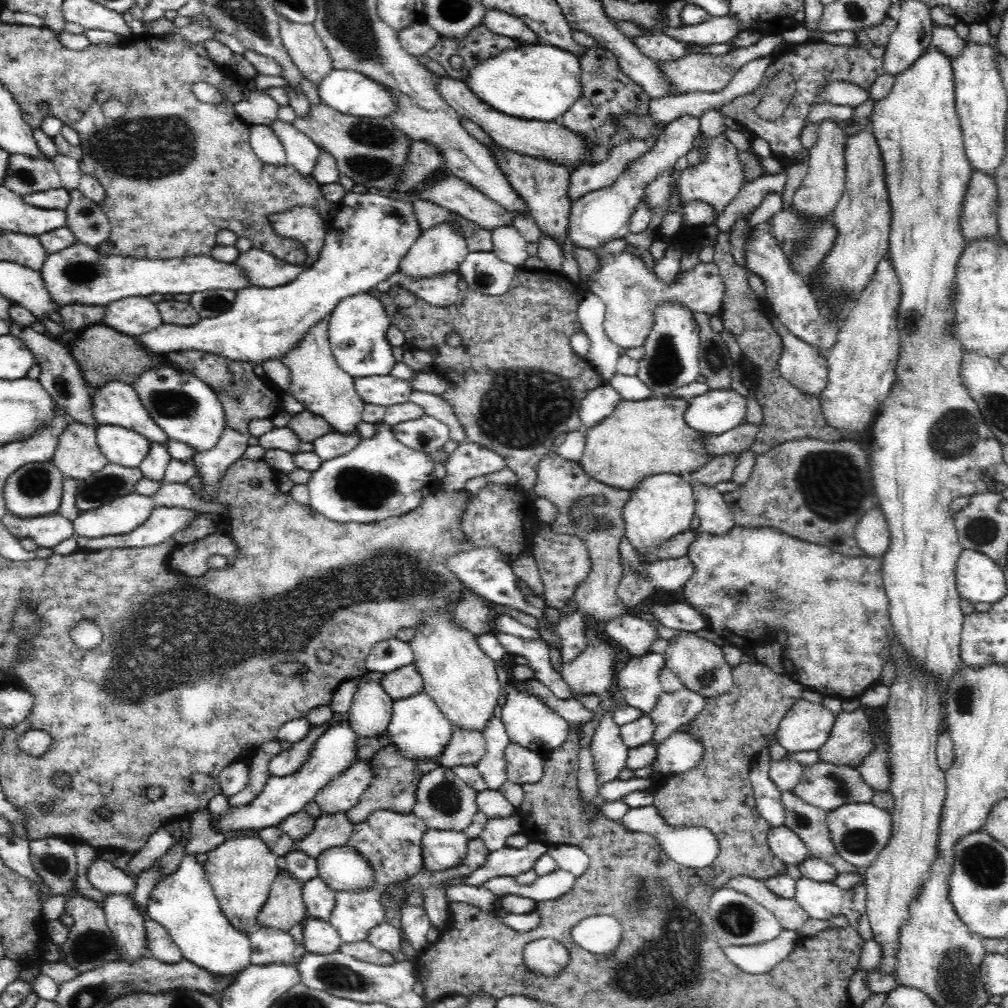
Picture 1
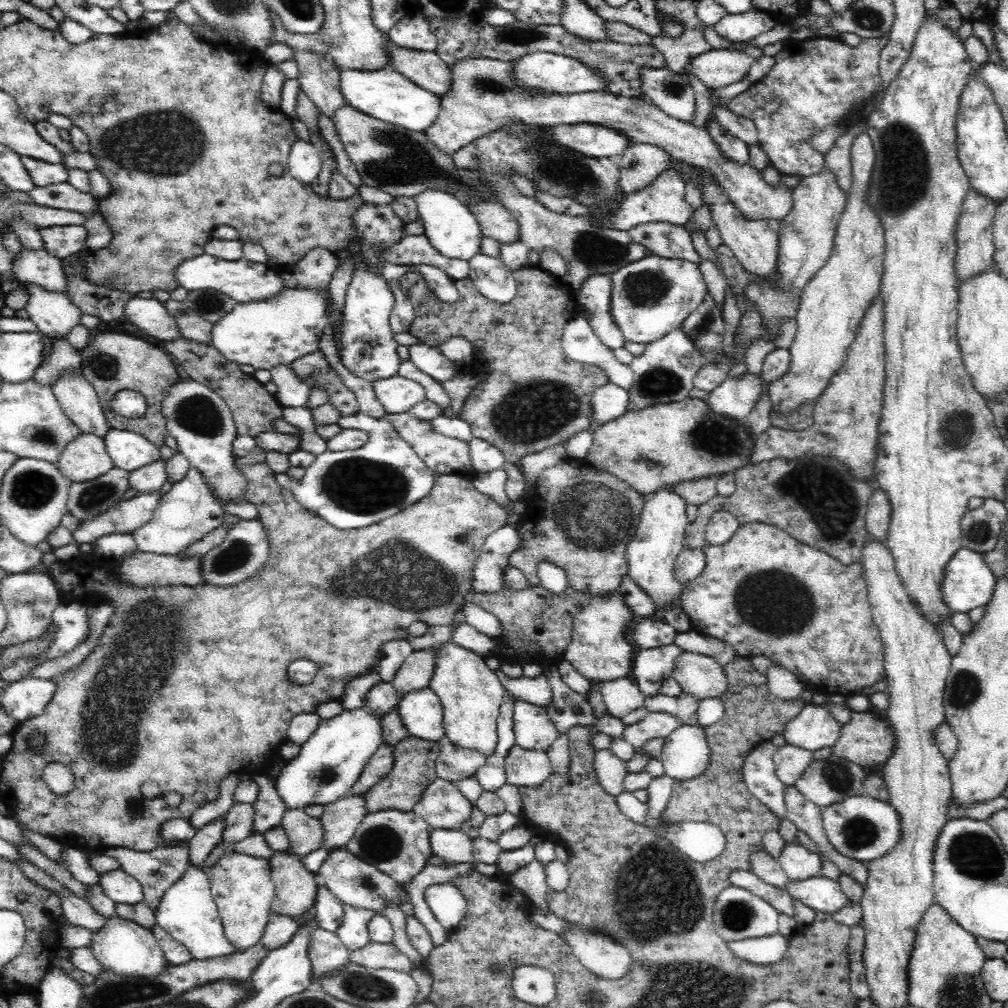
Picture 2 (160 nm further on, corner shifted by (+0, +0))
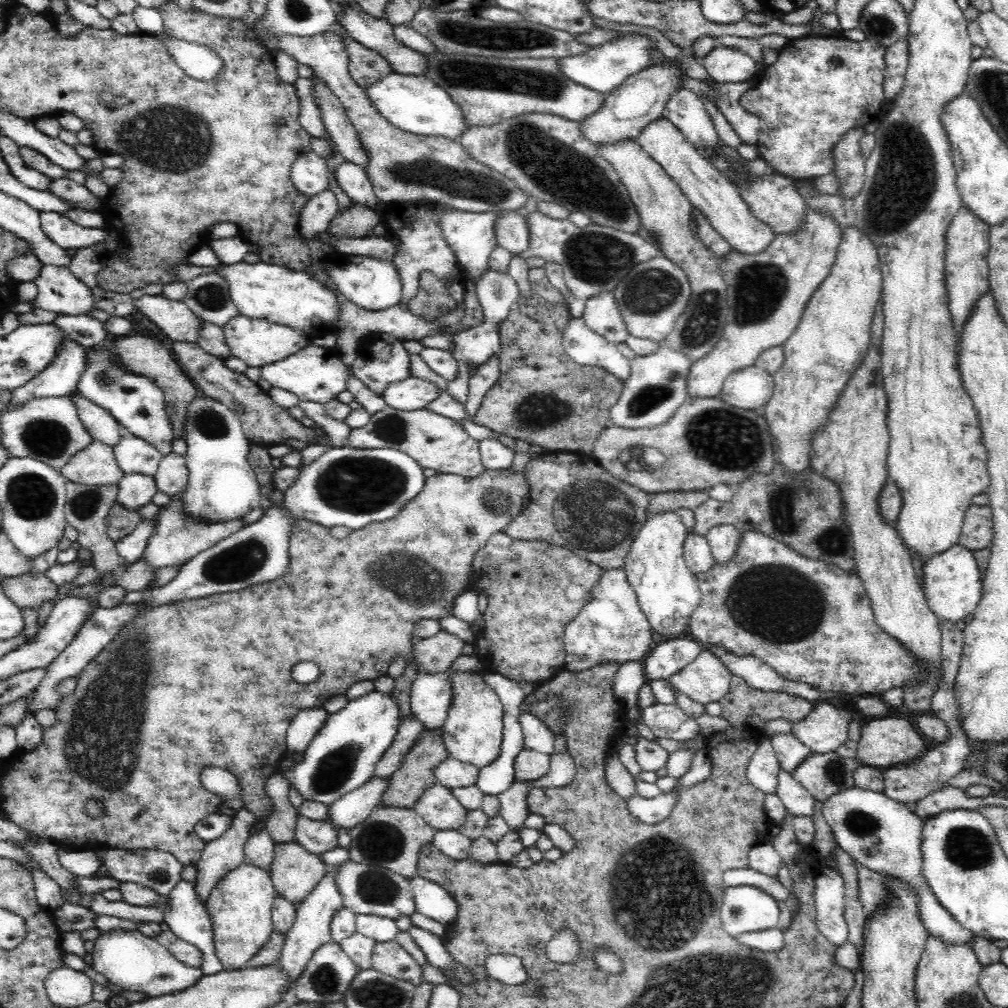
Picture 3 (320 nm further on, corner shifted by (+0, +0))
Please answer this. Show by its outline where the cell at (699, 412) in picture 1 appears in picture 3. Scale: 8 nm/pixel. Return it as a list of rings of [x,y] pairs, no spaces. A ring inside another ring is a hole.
[[[754,364],[730,373],[718,396],[736,408],[761,411],[774,387],[773,376]]]

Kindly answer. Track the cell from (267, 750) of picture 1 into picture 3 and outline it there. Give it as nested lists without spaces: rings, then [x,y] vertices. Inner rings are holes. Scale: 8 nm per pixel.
[[[240,809],[232,816],[230,826],[222,836],[206,843],[196,864],[197,896],[207,902],[218,881],[244,863],[245,844],[251,837],[250,827],[257,821],[254,813]]]

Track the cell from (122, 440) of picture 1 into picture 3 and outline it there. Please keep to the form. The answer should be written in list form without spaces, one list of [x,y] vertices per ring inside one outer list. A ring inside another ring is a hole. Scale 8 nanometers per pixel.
[[[122,437],[113,446],[114,457],[124,475],[142,473],[153,477],[163,455],[149,441],[135,437]]]

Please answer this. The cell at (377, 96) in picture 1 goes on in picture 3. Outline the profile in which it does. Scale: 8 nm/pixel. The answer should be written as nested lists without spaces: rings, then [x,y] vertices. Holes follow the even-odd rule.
[[[392,71],[381,81],[368,85],[367,98],[390,124],[415,135],[446,137],[456,141],[466,132],[467,123],[460,107],[450,98],[444,88],[426,75],[402,74]]]

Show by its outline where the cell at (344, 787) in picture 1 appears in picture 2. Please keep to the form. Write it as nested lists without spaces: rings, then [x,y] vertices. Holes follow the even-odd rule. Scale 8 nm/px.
[[[383,744],[377,748],[368,764],[363,766],[364,770],[356,786],[348,792],[348,795],[366,794],[379,780],[382,780],[394,766],[394,751],[395,746],[391,744]]]

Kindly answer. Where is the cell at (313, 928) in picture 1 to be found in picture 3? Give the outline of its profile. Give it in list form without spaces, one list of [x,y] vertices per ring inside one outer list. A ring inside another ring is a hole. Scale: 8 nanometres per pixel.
[[[333,941],[328,942],[316,949],[312,958],[307,962],[302,974],[298,976],[294,994],[296,1002],[310,1002],[312,1004],[323,1004],[324,1002],[341,1001],[347,988],[357,975],[357,965],[350,960],[350,957],[341,949],[341,945]]]

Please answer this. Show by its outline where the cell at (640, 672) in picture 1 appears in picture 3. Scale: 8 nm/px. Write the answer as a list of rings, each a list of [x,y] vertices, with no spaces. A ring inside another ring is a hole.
[[[688,638],[669,639],[659,643],[658,646],[646,656],[644,672],[648,681],[668,679],[678,674],[682,668],[696,660],[703,652],[704,646],[696,640]]]

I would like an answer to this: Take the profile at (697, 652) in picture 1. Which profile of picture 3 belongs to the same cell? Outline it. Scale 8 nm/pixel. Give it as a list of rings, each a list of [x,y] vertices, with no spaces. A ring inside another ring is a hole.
[[[704,648],[696,660],[669,678],[672,688],[706,706],[726,696],[730,691],[731,676],[720,658]]]

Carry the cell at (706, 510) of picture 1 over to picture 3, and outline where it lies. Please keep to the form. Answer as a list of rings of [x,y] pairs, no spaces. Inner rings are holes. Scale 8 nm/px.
[[[721,524],[710,528],[705,535],[715,563],[725,565],[737,552],[741,532],[733,524]]]

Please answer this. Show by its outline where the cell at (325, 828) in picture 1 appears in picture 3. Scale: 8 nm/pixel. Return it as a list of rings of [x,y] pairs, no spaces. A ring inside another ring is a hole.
[[[372,776],[361,788],[348,792],[328,805],[327,820],[338,830],[349,831],[350,828],[356,827],[380,805],[388,784],[389,776]]]

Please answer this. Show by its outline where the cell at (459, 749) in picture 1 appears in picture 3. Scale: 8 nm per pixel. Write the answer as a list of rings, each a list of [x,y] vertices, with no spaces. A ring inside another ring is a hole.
[[[450,756],[435,768],[437,782],[450,790],[470,788],[477,784],[478,768],[472,764],[462,763]]]

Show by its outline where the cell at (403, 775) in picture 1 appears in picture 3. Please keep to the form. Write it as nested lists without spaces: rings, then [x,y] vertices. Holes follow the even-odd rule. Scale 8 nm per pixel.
[[[442,728],[427,730],[422,734],[415,745],[407,752],[400,768],[389,776],[389,784],[386,792],[383,793],[380,805],[393,808],[413,809],[422,794],[435,786],[437,778],[435,768],[441,765],[448,756],[449,752],[445,747]]]

